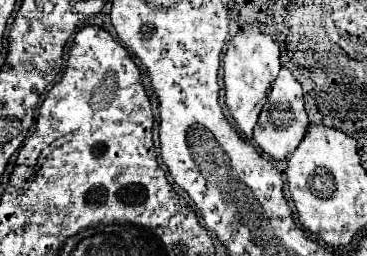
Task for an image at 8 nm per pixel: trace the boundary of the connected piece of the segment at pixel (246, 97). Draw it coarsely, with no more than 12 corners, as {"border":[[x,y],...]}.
{"border":[[243,31],[223,57],[227,109],[251,139],[281,69],[269,35]]}

